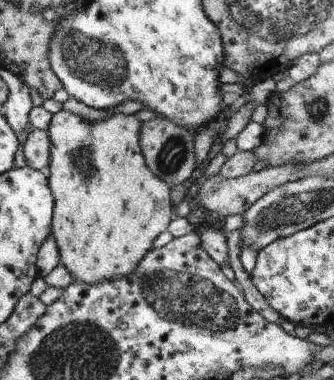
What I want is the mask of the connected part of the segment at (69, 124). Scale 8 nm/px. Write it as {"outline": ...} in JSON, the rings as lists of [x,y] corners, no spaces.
{"outline":[[[60,110],[51,115],[49,128],[46,131],[49,138],[49,158],[46,168],[47,182],[53,199],[53,207],[51,212],[51,229],[50,233],[54,238],[54,244],[58,249],[59,263],[66,268],[66,272],[70,272],[74,281],[82,282],[82,284],[98,284],[102,280],[116,280],[122,276],[130,276],[131,272],[138,266],[138,262],[142,257],[152,249],[152,242],[160,232],[166,231],[170,220],[172,210],[170,206],[170,196],[168,195],[169,186],[164,184],[162,180],[158,180],[152,176],[152,172],[146,168],[146,163],[142,154],[140,154],[138,130],[140,130],[140,120],[133,115],[110,114],[97,122],[87,122],[84,118],[80,118],[78,114],[72,114],[66,110]]]}

